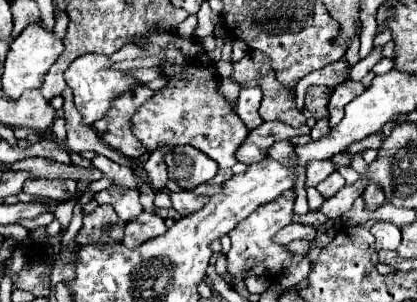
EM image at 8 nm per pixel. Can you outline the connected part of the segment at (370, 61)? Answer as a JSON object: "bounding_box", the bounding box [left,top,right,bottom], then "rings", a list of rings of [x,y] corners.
{"bounding_box":[349,45,383,81],"rings":[[[379,45],[379,47],[375,47],[363,61],[359,61],[353,69],[351,69],[351,73],[349,73],[349,77],[353,79],[353,81],[361,81],[371,69],[373,69],[373,65],[377,63],[377,61],[381,61],[383,59],[383,55],[381,55],[381,51],[383,51],[383,45]]]}

